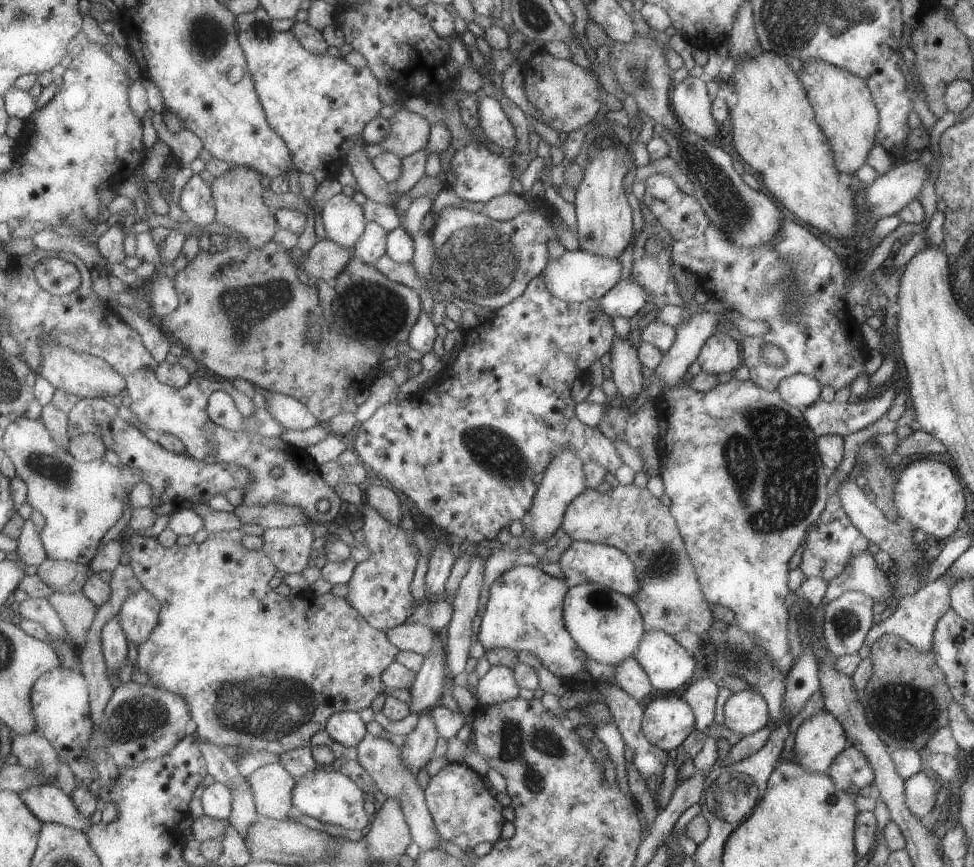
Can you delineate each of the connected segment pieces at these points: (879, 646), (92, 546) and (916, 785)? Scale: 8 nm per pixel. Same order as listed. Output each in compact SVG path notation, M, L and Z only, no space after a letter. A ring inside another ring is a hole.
M886 633L879 639L875 639L875 642L870 646L869 660L871 660L872 666L871 677L865 684L863 692L859 695L859 702L863 706L867 724L889 750L900 748L923 749L939 728L948 726L946 706L952 700L943 671L935 662L934 652L931 650L928 653L921 654L903 638Z
M41 417L13 422L1 444L13 460L17 475L27 484L28 504L45 516L46 528L40 532L40 539L47 557L90 565L109 530L123 518L125 496L134 484L142 482L141 475L130 467L115 468L105 460L77 460L53 440Z
M919 770L905 780L903 784L903 796L905 796L905 806L907 812L911 812L915 818L922 818L934 807L935 782Z

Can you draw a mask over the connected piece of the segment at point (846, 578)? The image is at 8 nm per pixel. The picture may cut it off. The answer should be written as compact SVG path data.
M867 548L849 558L849 564L834 578L827 581L823 604L841 596L843 592L857 591L869 596L874 602L885 602L891 606L893 587L890 575L882 573L875 564L873 554Z

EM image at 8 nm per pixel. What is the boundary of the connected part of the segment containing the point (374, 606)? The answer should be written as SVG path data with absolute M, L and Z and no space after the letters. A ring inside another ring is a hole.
M366 501L358 505L364 517L364 537L372 553L371 557L359 563L353 579L348 583L347 600L374 628L386 633L397 626L409 622L415 614L415 596L411 592L411 582L415 578L419 548L409 540L409 534L403 526L391 524Z

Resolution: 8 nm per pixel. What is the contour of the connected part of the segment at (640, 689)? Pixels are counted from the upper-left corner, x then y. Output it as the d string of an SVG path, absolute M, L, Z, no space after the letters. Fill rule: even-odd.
M633 658L615 666L613 678L616 686L637 702L643 703L644 698L654 692L645 672Z

